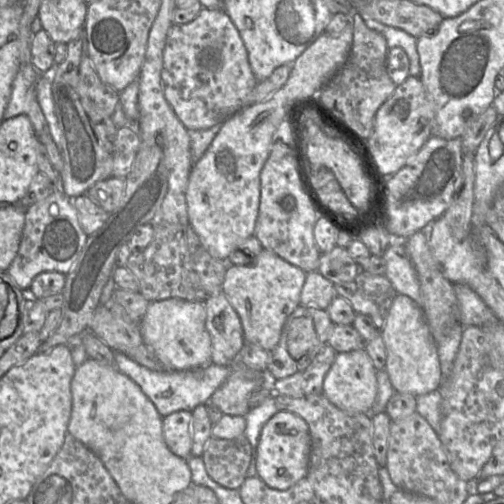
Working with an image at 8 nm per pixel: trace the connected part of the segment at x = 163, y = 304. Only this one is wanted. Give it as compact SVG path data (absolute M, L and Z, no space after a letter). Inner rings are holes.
M179 298L151 301L138 324L143 342L166 370L186 371L212 363L211 338L206 329L204 301Z

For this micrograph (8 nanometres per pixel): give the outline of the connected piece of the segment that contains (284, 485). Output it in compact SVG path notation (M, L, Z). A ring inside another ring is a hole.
M279 411L263 426L257 445L256 473L270 488L284 491L306 478L311 437L306 422L289 411Z

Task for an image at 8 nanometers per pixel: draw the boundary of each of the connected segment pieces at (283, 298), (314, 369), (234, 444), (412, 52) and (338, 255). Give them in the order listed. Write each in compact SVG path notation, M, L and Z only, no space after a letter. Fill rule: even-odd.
M263 249L249 265L230 265L223 293L238 314L244 340L271 352L278 344L288 317L300 305L306 273L270 250Z
M325 345L305 370L283 379L271 380L272 393L293 398L323 394L324 378L336 353L329 345Z
M244 435L234 439L211 436L201 457L211 479L225 488L238 490L247 478L252 449Z
M369 19L364 20L365 25L381 33L387 42L388 48L400 47L402 48L408 56L410 62L409 73L410 76L419 77L421 74L421 66L419 55L417 52L417 39L406 33L403 30L394 28L391 26L384 25L376 20Z
M335 246L329 253L321 254L317 271L334 285L351 282L360 272L360 266L351 258L347 248Z

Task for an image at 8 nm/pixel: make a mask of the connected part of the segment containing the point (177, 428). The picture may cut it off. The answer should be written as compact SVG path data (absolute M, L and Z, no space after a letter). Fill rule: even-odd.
M180 410L163 417L162 431L169 450L187 460L192 448L192 413Z

